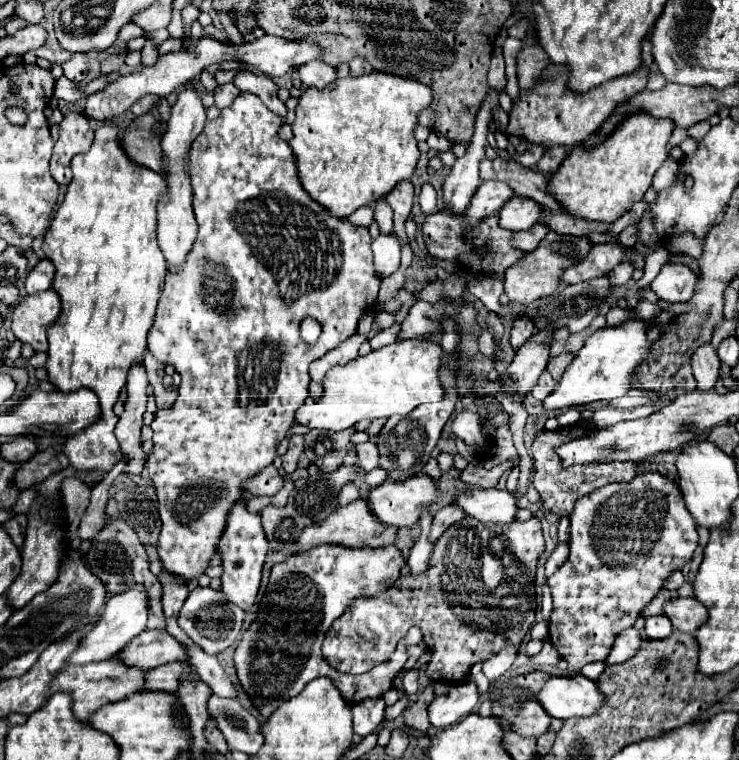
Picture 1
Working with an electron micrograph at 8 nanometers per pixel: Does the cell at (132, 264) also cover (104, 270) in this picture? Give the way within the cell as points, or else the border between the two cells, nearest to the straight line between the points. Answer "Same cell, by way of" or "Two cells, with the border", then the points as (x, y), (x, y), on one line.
Same cell, by way of (122, 267)

